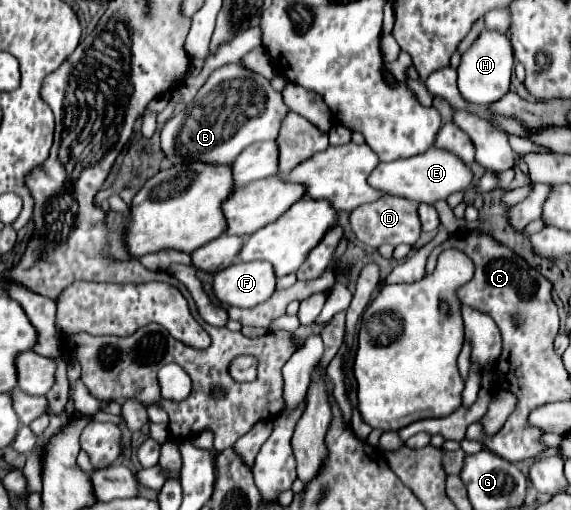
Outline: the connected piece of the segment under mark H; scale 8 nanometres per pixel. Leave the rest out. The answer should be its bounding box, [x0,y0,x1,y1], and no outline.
[457,29,513,105]

